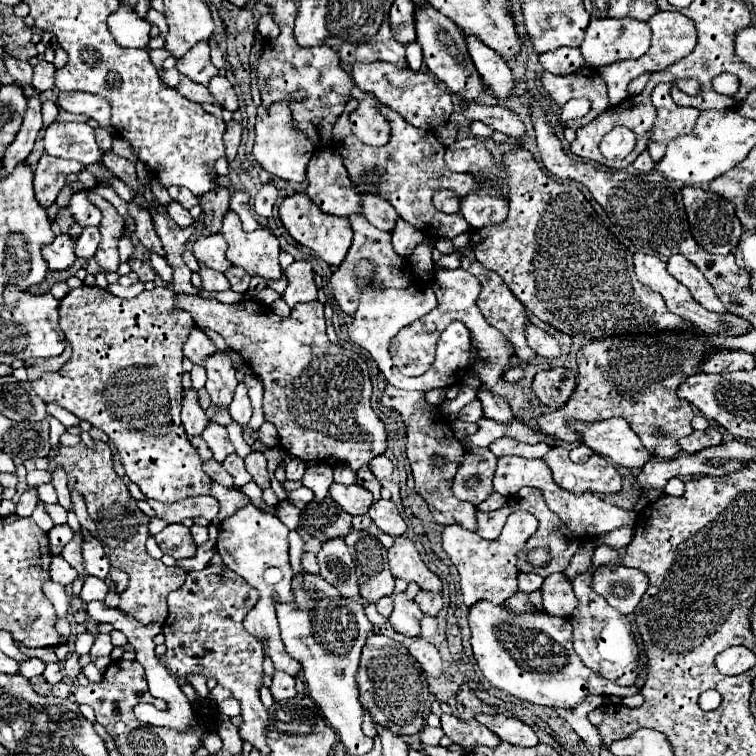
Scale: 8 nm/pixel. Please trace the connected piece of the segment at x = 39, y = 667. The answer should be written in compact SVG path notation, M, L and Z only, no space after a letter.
M32 658L32 660L28 660L28 662L22 662L22 664L20 664L20 668L22 668L22 676L24 676L24 678L32 678L32 676L42 674L46 666L44 666L44 662L42 662L42 660Z

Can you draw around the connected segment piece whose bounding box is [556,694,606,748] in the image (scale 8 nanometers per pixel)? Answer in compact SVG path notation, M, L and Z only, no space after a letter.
M588 696L582 704L578 704L578 706L574 706L574 708L558 708L556 712L558 712L558 716L560 718L564 718L570 726L572 726L572 730L586 742L586 744L590 744L590 746L602 746L602 740L600 740L600 736L598 736L598 732L596 732L596 728L588 722L588 712L592 712L594 708L598 708L598 706L602 706L606 702L606 698L604 696Z

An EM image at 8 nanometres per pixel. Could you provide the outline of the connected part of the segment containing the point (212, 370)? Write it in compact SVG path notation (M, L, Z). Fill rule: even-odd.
M218 351L207 358L205 363L208 380L206 390L210 394L210 400L216 408L228 408L234 396L234 390L238 386L236 372L232 368L232 354L226 351Z

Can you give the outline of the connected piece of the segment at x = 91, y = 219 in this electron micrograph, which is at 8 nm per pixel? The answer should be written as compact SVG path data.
M86 190L74 192L68 210L70 210L70 214L74 216L74 220L76 220L82 228L86 228L86 226L98 226L100 220L102 220L102 212L96 210L96 206L88 202Z

